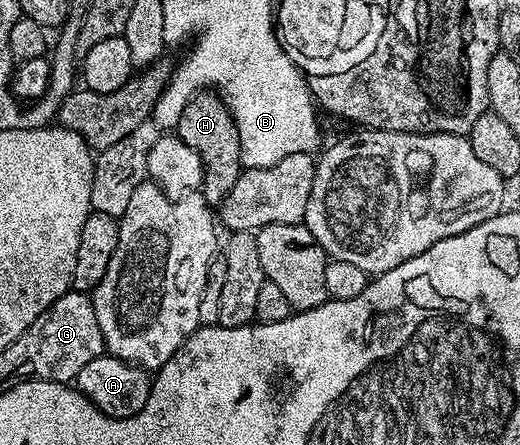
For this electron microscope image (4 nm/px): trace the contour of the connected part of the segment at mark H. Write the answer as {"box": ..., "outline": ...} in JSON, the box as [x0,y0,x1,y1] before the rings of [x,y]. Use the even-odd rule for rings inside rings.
{"box":[177,92,244,207],"outline":[[[218,92],[197,93],[189,99],[189,103],[185,103],[185,111],[181,111],[181,119],[177,126],[177,135],[182,141],[189,143],[189,147],[193,147],[197,155],[201,155],[203,168],[201,192],[208,205],[218,207],[229,195],[229,191],[233,191],[233,183],[237,183],[239,174],[244,170],[239,132]]]}

